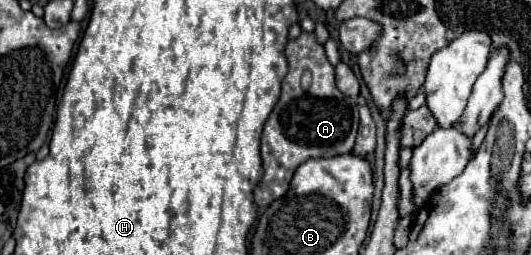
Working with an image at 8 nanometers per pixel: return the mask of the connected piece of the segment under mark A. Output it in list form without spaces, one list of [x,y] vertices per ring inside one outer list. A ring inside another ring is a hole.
[[[300,33],[298,39],[288,41],[284,55],[288,61],[288,73],[282,79],[280,99],[274,105],[262,131],[260,155],[264,177],[254,189],[254,203],[258,207],[266,207],[274,199],[280,199],[288,191],[296,167],[308,159],[350,153],[354,149],[358,131],[358,105],[352,97],[344,97],[344,93],[336,89],[334,67],[328,63],[324,47],[316,41],[314,33]],[[306,69],[312,73],[312,87],[308,93],[300,89],[300,77]]]

